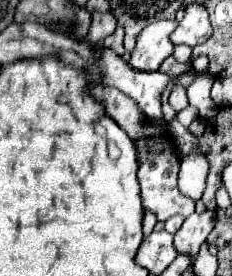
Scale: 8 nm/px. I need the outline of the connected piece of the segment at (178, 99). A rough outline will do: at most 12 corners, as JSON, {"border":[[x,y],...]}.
{"border":[[174,87],[170,104],[176,112],[188,106],[186,88]]}

